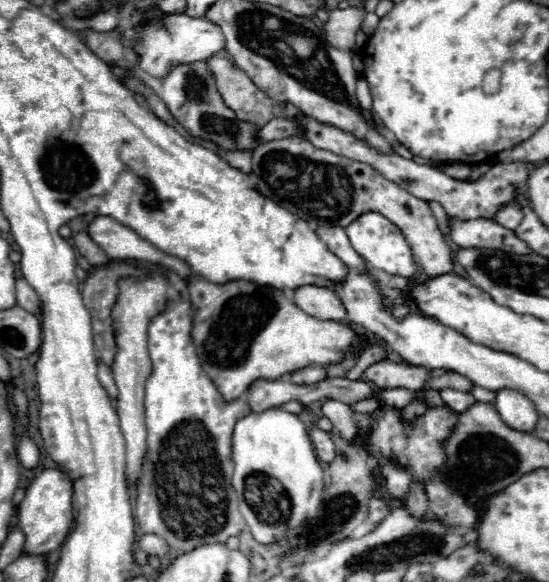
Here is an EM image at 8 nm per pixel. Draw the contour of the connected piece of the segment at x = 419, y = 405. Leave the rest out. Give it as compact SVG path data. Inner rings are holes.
M415 400L415 402L411 402L407 408L403 408L403 412L401 412L401 420L405 420L405 422L413 422L413 420L417 420L419 416L423 416L425 410L427 410L427 406L423 404L423 400Z

